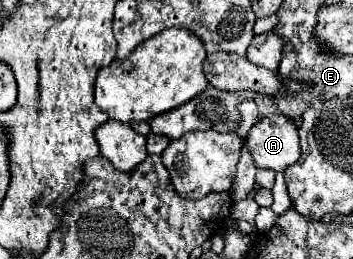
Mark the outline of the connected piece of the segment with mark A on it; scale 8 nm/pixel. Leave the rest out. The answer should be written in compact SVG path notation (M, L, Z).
M268 115L260 119L246 135L246 147L252 161L260 169L284 171L300 159L298 129L284 115Z

